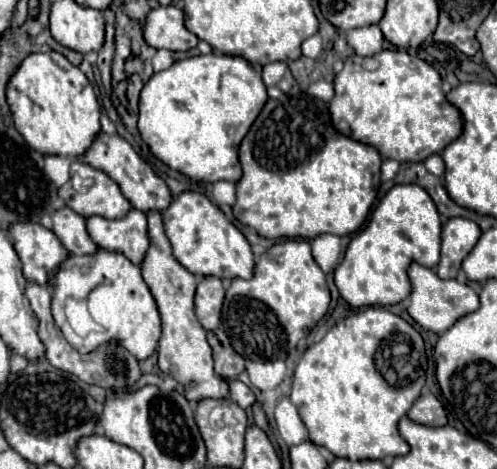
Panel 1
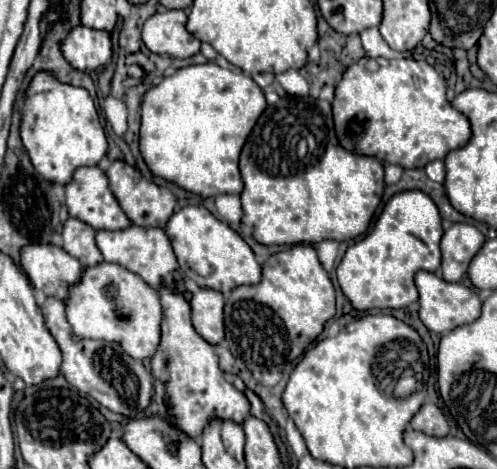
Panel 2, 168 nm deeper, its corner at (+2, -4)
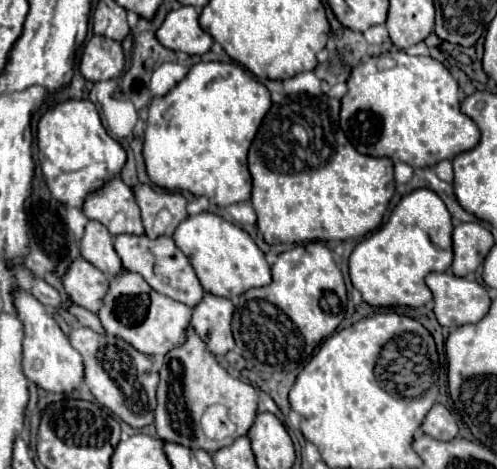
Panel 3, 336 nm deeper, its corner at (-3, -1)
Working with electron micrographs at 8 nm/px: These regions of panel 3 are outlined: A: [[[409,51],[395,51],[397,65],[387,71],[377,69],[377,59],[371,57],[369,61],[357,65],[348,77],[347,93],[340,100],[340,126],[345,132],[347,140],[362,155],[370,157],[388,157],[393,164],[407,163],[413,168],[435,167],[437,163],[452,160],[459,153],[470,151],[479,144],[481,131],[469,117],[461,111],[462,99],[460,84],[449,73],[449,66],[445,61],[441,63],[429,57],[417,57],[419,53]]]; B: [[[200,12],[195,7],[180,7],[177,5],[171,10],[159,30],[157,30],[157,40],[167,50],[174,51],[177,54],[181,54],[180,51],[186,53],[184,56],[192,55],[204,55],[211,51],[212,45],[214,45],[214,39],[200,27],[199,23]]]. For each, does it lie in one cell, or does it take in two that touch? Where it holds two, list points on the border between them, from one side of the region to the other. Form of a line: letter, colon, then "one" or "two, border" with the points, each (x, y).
A: one
B: one

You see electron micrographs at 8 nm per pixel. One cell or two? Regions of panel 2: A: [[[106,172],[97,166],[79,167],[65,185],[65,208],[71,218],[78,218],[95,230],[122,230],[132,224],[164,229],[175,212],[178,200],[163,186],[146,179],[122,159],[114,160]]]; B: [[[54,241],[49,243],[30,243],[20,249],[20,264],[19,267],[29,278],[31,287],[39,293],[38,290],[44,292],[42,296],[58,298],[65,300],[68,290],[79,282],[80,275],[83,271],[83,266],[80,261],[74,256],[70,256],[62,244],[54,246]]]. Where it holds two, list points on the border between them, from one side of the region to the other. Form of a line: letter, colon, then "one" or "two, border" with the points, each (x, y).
A: two, border (105, 172), (111, 193), (132, 223)
B: one

